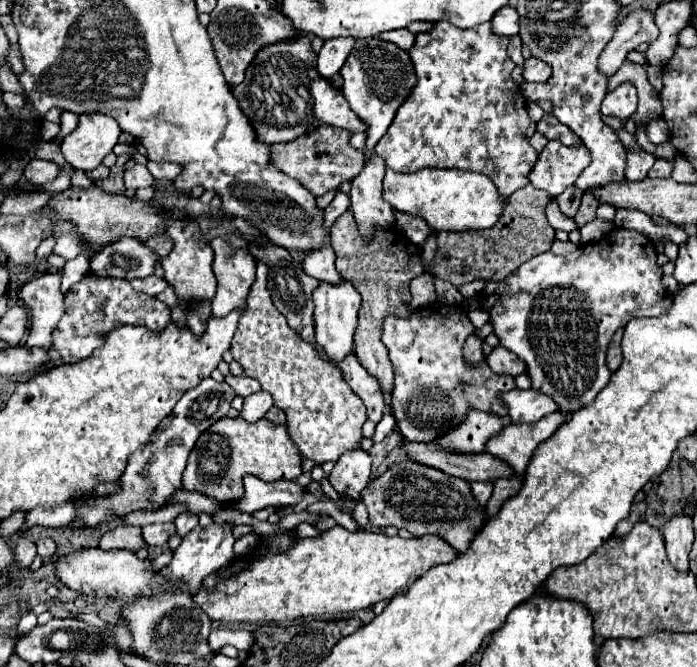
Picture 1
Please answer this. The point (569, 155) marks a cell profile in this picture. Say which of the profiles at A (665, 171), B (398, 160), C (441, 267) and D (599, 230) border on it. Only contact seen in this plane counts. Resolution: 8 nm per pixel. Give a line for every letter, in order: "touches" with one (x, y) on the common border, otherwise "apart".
A: apart
B: touches (532, 167)
C: touches (540, 189)
D: apart

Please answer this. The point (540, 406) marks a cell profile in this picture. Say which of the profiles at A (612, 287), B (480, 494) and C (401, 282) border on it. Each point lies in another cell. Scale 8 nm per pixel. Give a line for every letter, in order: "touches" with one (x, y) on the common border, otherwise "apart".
A: touches (549, 397)
B: apart
C: apart

